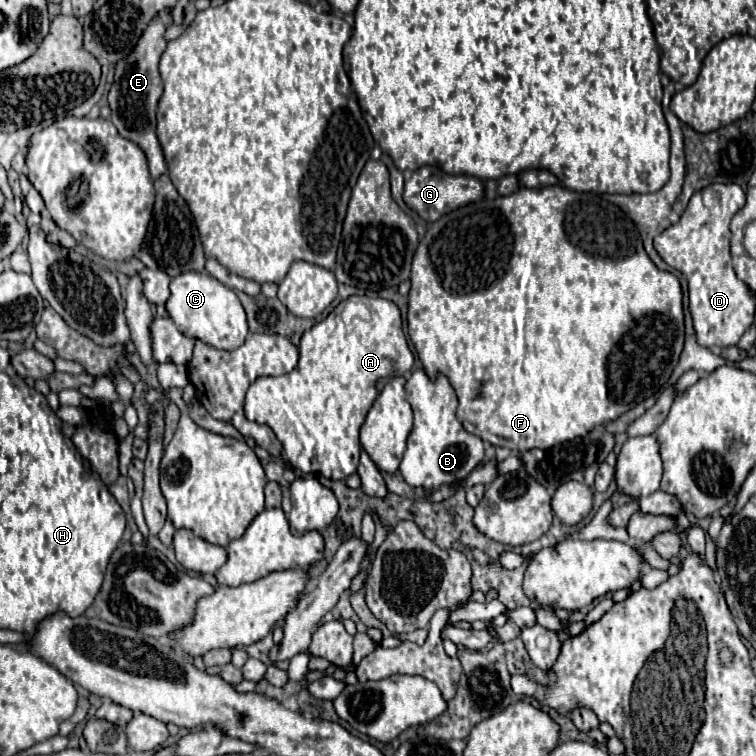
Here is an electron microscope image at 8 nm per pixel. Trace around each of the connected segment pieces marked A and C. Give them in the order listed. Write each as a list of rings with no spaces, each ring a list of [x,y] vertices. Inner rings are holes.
[[[353,295],[346,300],[341,318],[340,314],[330,312],[326,320],[304,332],[300,340],[300,364],[290,374],[278,378],[258,378],[250,384],[244,412],[248,420],[272,428],[276,438],[282,442],[284,456],[292,468],[304,474],[320,474],[328,480],[346,480],[358,468],[358,432],[374,398],[392,376],[404,376],[410,372],[412,364],[414,356],[402,332],[398,306],[384,298]]]
[[[192,270],[172,280],[170,292],[172,294],[166,302],[166,310],[180,328],[180,332],[184,332],[184,336],[204,340],[206,344],[212,344],[214,348],[220,350],[234,350],[244,342],[248,334],[248,322],[240,298],[236,296],[234,290],[230,290],[228,286],[224,286],[222,282],[208,274]]]

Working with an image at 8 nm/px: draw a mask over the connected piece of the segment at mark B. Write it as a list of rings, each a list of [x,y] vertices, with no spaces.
[[[414,370],[406,382],[406,400],[414,412],[414,426],[406,442],[400,472],[410,486],[438,490],[444,484],[464,480],[476,466],[482,464],[482,440],[466,432],[460,420],[456,418],[458,400],[444,376],[430,380],[424,370]]]

